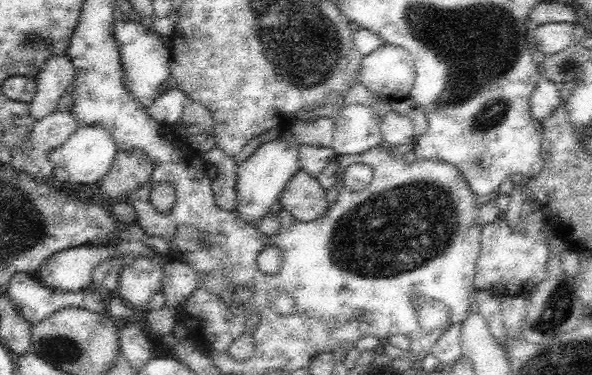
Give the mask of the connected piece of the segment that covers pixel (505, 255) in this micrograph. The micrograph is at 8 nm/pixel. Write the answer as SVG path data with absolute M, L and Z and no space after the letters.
M539 208L533 209L526 217L520 217L517 225L510 225L501 213L495 221L482 225L480 233L480 255L476 263L474 275L474 289L490 291L493 295L502 299L504 296L525 295L528 297L531 289L546 278L546 269L549 257L551 257L550 231L543 227L547 225L543 213Z

